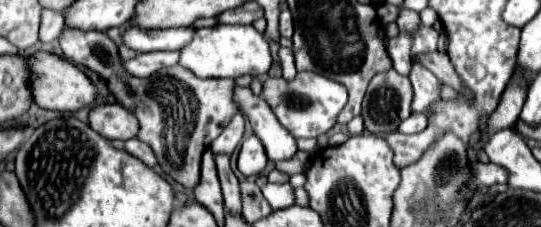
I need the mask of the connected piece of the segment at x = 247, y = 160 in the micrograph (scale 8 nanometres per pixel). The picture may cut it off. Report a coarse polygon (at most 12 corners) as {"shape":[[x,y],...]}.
{"shape":[[256,136],[242,142],[238,170],[260,176],[268,164],[262,142]]}

